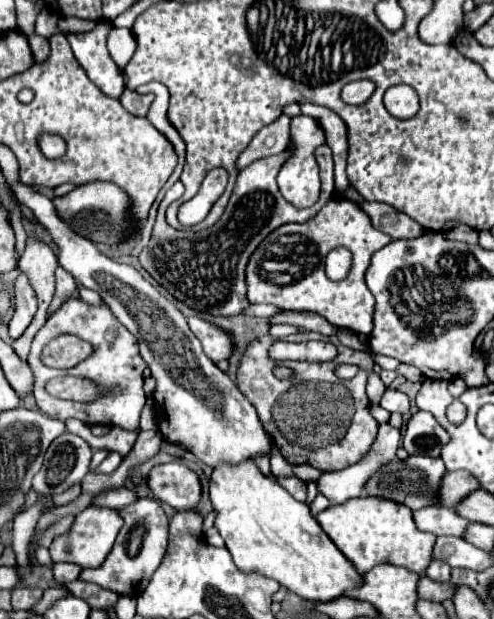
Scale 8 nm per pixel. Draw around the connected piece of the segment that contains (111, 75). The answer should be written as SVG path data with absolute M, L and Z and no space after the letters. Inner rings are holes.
M98 22L92 32L70 34L68 42L74 50L76 60L86 70L88 78L106 96L120 98L120 94L124 92L124 76L106 48L106 36L110 30L112 26L108 22Z

